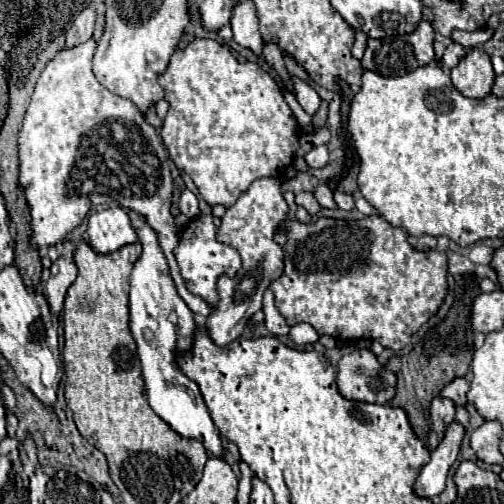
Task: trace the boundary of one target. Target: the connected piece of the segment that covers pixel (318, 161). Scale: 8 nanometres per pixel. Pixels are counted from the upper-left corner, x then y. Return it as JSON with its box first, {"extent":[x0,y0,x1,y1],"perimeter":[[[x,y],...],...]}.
{"extent":[304,144,330,168],"perimeter":[[[326,144],[314,146],[304,158],[306,158],[306,164],[310,168],[324,168],[326,164],[330,164],[330,150],[328,150]]]}

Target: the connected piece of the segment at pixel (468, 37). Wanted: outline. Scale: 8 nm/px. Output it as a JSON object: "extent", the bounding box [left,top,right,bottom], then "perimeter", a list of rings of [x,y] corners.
{"extent":[452,28,492,48],"perimeter":[[[482,28],[482,30],[476,30],[476,32],[462,32],[462,30],[454,30],[452,32],[452,40],[462,44],[462,46],[466,46],[466,48],[482,46],[490,38],[492,38],[492,30],[490,28]]]}

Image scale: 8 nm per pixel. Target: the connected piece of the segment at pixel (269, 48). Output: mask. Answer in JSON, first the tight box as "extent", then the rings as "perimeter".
{"extent":[264,42,292,90],"perimeter":[[[266,42],[266,46],[264,46],[264,60],[274,66],[274,70],[276,70],[276,72],[282,76],[282,80],[286,82],[288,90],[292,90],[290,76],[288,76],[286,68],[284,68],[284,62],[282,62],[282,50],[280,50],[280,46],[278,46],[276,42]]]}

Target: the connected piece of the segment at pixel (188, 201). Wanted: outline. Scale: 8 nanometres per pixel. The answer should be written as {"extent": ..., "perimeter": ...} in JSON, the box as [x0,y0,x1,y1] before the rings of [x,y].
{"extent":[180,190,200,218],"perimeter":[[[184,190],[182,196],[180,196],[180,212],[186,214],[188,218],[196,218],[200,214],[200,210],[198,210],[198,198],[190,190]]]}

